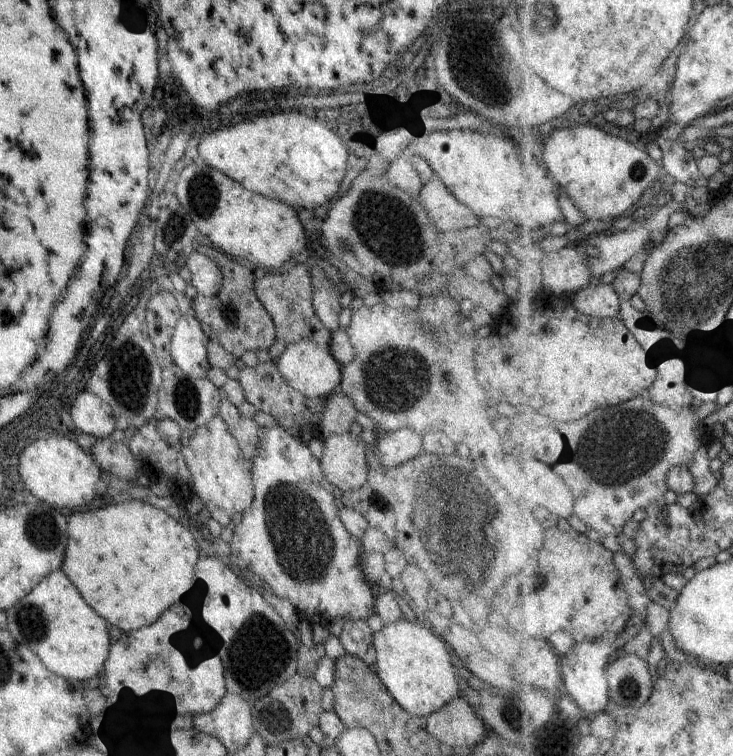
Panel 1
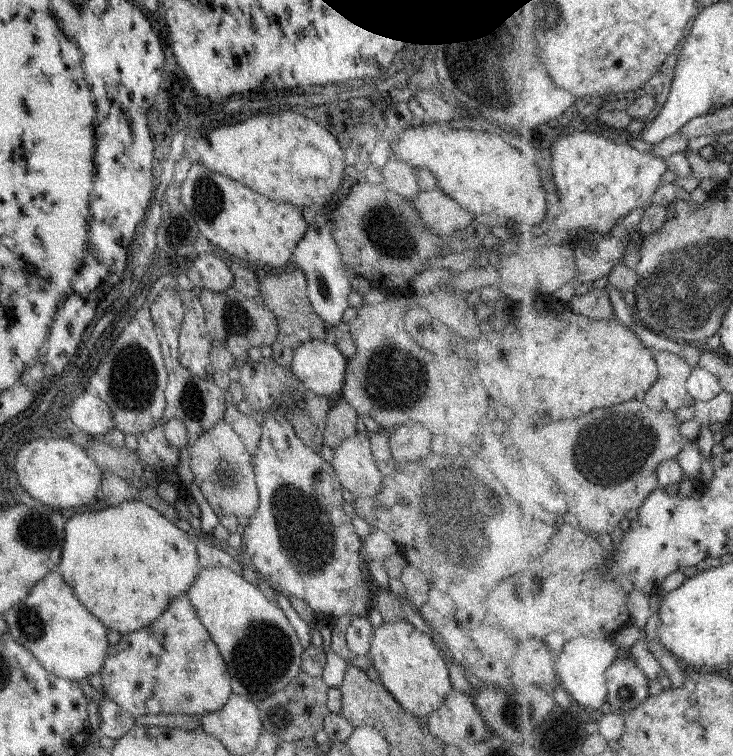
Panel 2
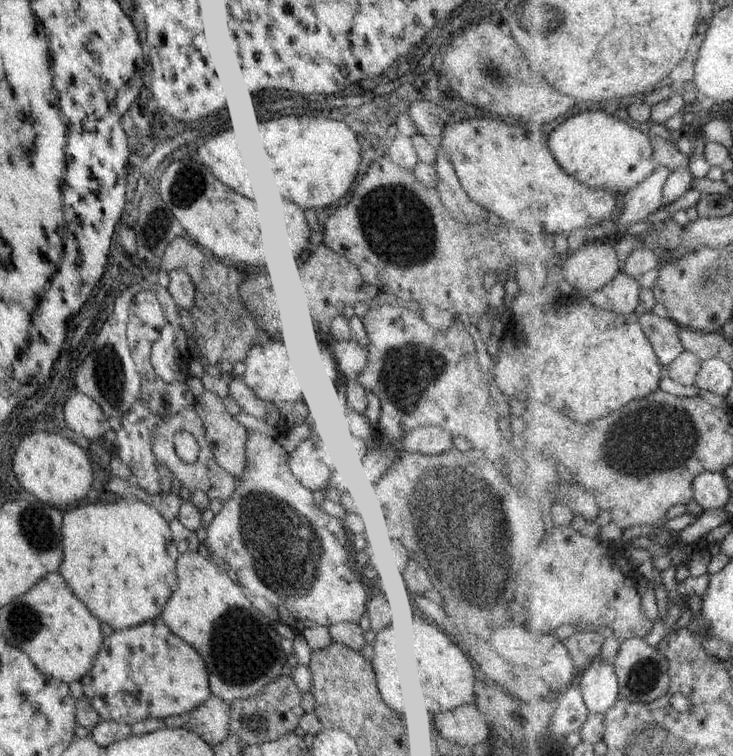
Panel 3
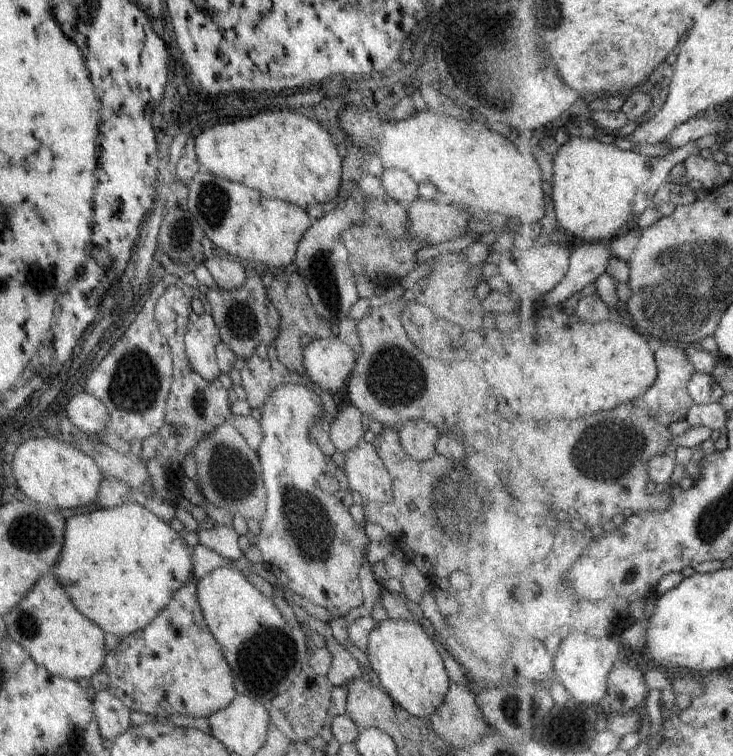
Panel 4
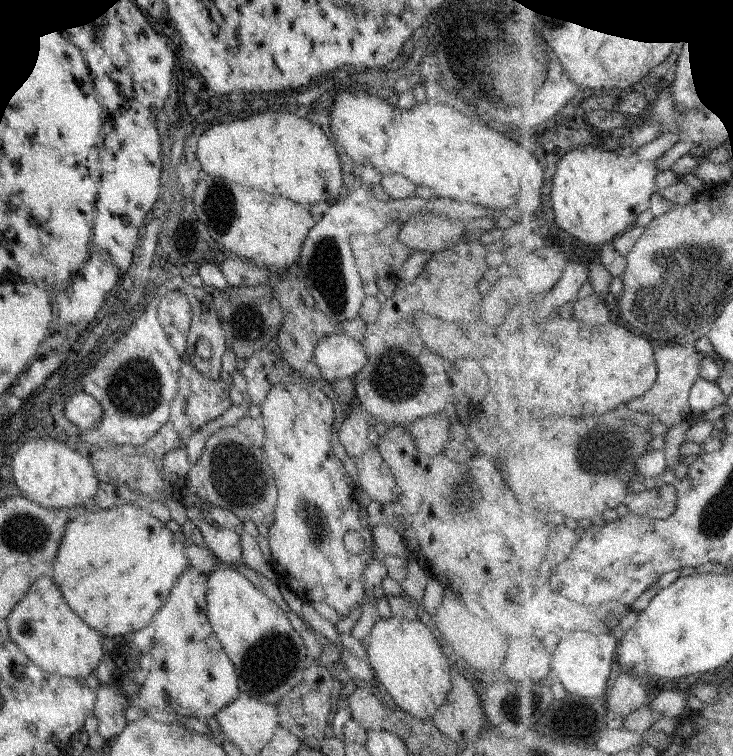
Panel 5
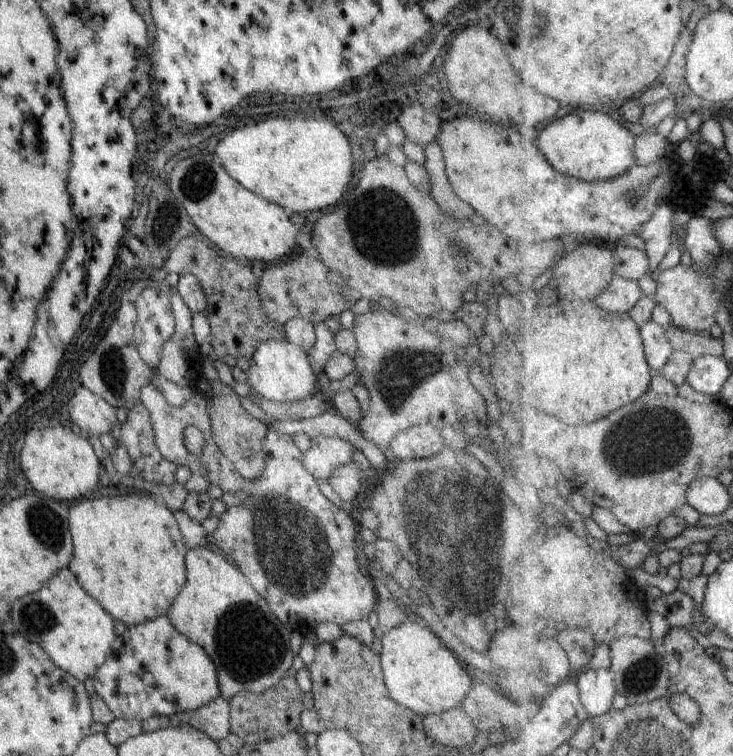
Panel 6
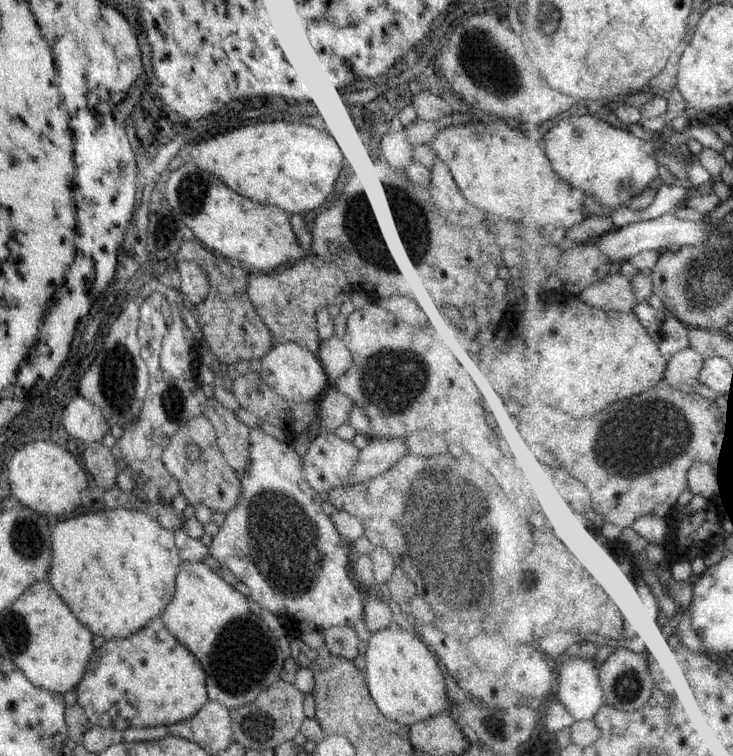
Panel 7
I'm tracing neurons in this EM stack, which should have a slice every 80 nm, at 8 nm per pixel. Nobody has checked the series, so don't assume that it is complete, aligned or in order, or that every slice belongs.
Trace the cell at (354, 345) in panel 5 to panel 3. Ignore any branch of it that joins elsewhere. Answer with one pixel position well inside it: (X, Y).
(276, 372)

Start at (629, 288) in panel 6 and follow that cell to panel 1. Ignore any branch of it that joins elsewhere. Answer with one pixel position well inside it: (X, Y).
(603, 301)

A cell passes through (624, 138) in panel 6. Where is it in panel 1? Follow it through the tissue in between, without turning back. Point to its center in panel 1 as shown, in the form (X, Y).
(604, 176)

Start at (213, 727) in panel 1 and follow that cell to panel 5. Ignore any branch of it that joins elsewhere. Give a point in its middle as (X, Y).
(249, 723)

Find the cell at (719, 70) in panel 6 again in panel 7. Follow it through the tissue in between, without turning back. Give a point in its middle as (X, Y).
(732, 54)

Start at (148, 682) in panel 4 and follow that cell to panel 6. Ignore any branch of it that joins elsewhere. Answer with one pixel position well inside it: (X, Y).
(152, 670)

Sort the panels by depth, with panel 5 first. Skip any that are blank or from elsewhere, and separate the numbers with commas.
5, 4, 2, 1, 7, 3, 6

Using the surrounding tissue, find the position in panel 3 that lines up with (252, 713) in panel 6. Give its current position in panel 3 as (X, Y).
(244, 715)

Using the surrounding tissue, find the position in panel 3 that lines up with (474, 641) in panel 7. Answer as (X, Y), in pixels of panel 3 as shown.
(496, 631)

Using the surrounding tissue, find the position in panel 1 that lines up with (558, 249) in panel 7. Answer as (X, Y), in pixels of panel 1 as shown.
(552, 253)

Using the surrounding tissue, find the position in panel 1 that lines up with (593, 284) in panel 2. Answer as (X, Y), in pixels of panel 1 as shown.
(593, 284)

